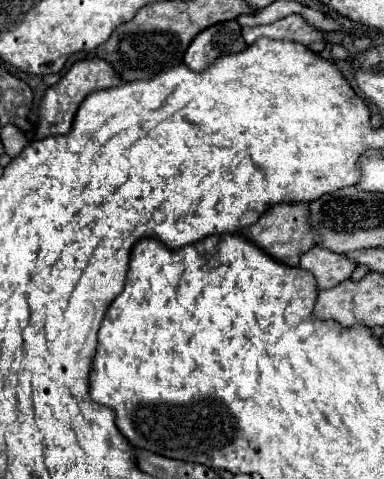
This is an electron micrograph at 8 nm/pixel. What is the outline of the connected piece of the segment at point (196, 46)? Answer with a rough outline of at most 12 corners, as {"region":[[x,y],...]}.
{"region":[[238,21],[204,29],[184,63],[204,71],[222,55],[246,47]]}

